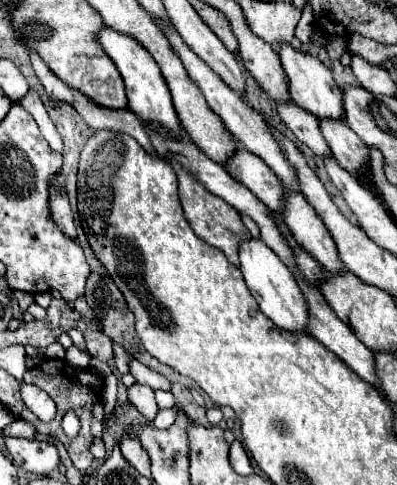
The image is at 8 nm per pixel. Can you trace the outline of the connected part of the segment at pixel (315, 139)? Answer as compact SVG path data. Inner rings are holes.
M281 101L277 103L277 113L281 117L281 121L293 131L293 135L305 143L315 155L325 157L331 155L327 149L327 143L323 141L317 117L307 113L303 107L295 105L293 101Z

